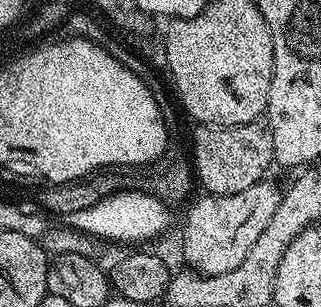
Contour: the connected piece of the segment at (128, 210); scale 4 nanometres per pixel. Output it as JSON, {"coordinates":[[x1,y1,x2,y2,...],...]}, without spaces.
{"coordinates":[[121,190,109,197,105,197,82,211,64,215,63,222,68,229,75,229,90,234,90,236,113,242,127,242,129,244,147,244,169,230,170,205,151,194,141,190]]}

